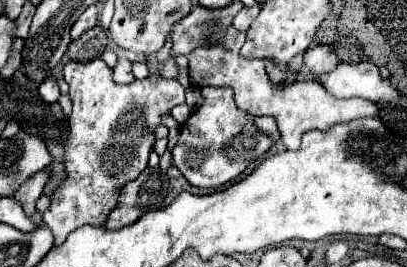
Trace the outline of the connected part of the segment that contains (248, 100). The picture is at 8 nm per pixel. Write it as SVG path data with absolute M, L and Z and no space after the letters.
M233 26L227 28L225 38L221 40L221 44L209 46L209 48L195 48L187 58L189 58L189 72L191 72L191 86L231 86L235 92L235 102L237 106L247 112L247 114L267 114L273 116L277 120L279 132L281 132L281 140L285 142L285 148L289 150L297 150L301 144L301 136L311 130L311 128L331 128L337 122L349 122L355 118L363 118L363 116L377 116L379 108L363 98L337 98L333 94L329 94L317 80L297 80L291 84L273 84L265 72L265 62L263 60L245 60L239 54L239 48L245 40L243 32L237 32Z

